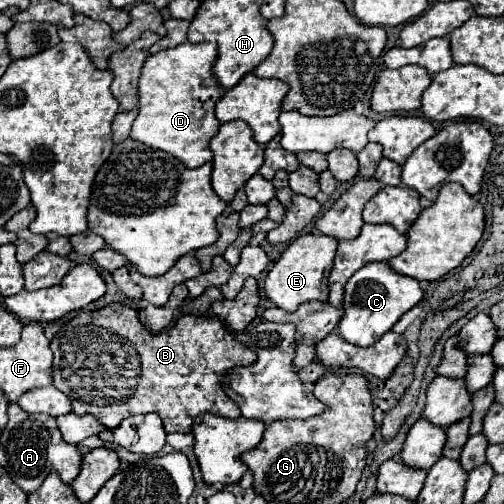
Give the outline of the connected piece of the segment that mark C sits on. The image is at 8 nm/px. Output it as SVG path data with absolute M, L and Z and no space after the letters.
M387 263L365 265L349 279L345 287L345 315L337 327L337 333L353 345L371 347L371 343L377 343L383 333L391 331L393 325L401 319L401 315L415 307L421 301L421 297L423 289L419 287L419 281L415 281L413 277L403 277L395 273Z

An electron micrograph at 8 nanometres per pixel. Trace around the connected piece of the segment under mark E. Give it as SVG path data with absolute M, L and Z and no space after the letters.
M301 235L297 237L287 251L277 259L277 263L273 265L273 269L269 271L267 279L265 279L265 293L267 297L281 309L285 311L295 311L301 303L307 301L327 301L329 297L329 273L333 267L333 259L335 259L335 251L337 251L339 241L335 241L333 237L325 237L325 235Z

